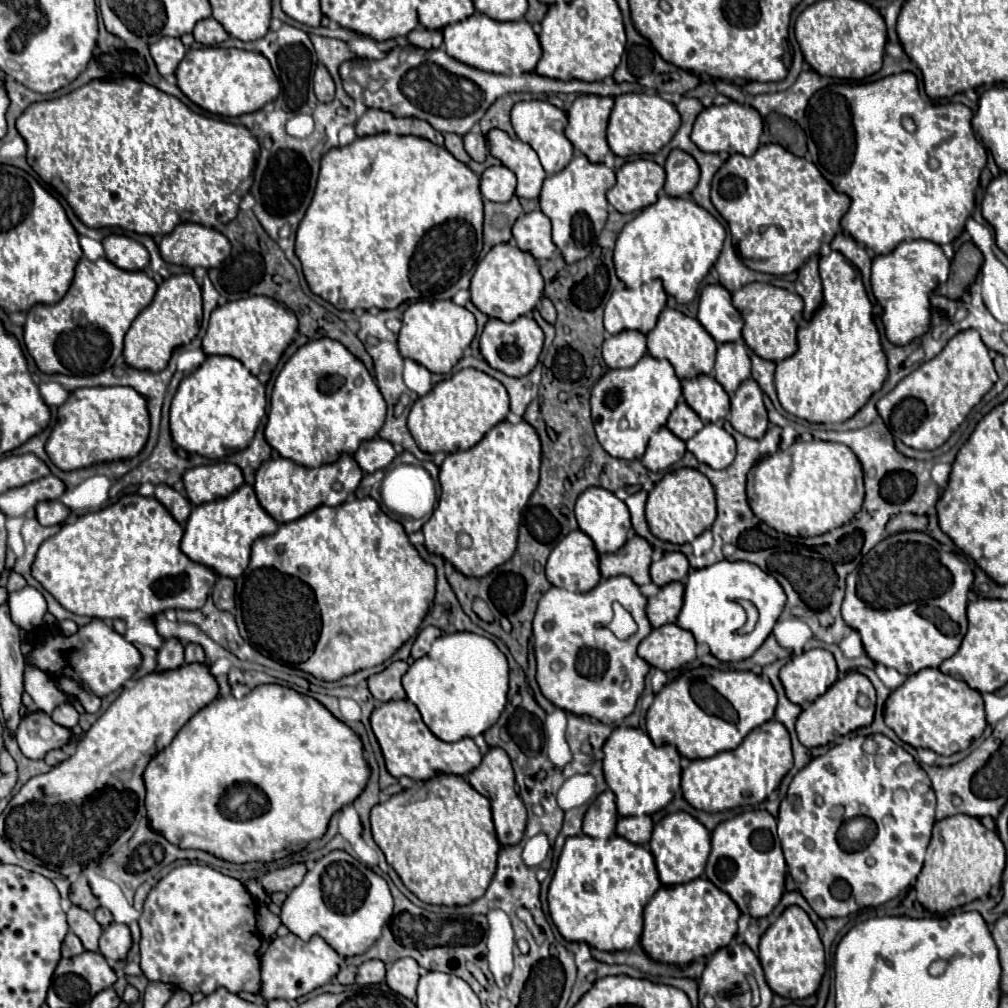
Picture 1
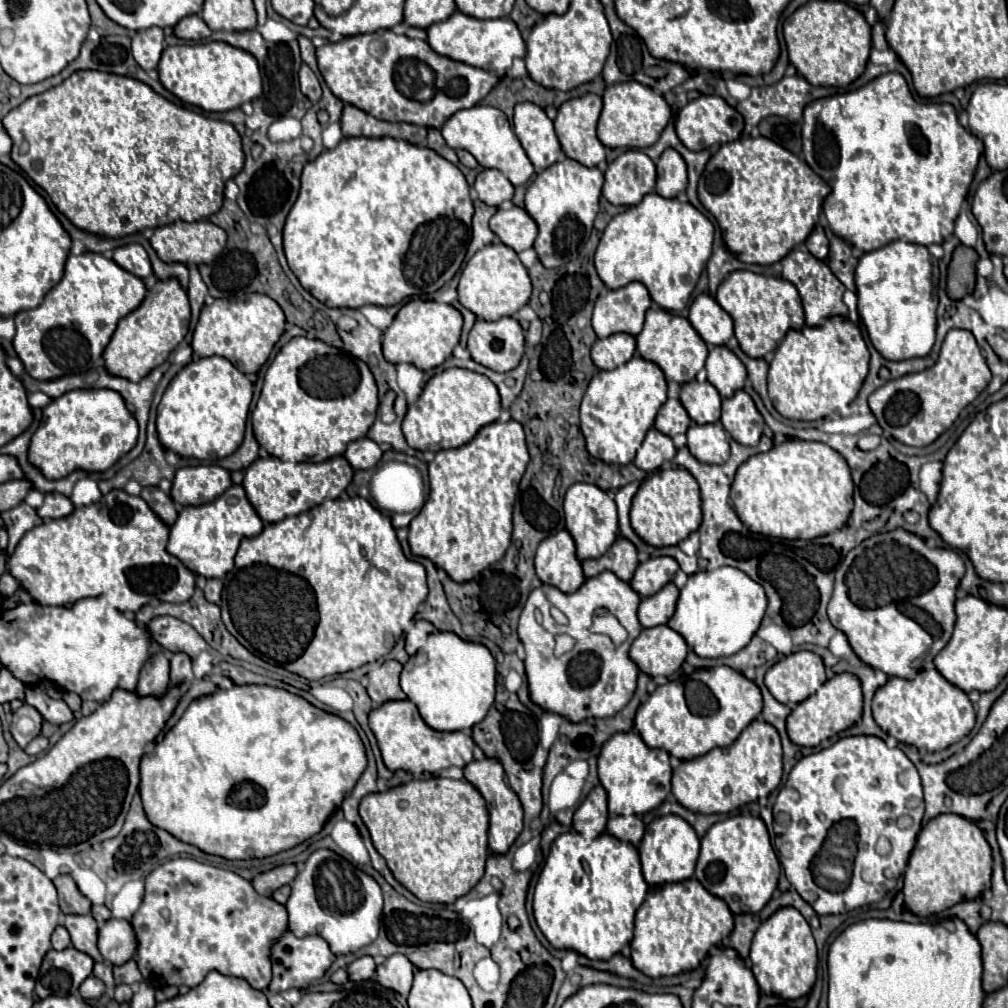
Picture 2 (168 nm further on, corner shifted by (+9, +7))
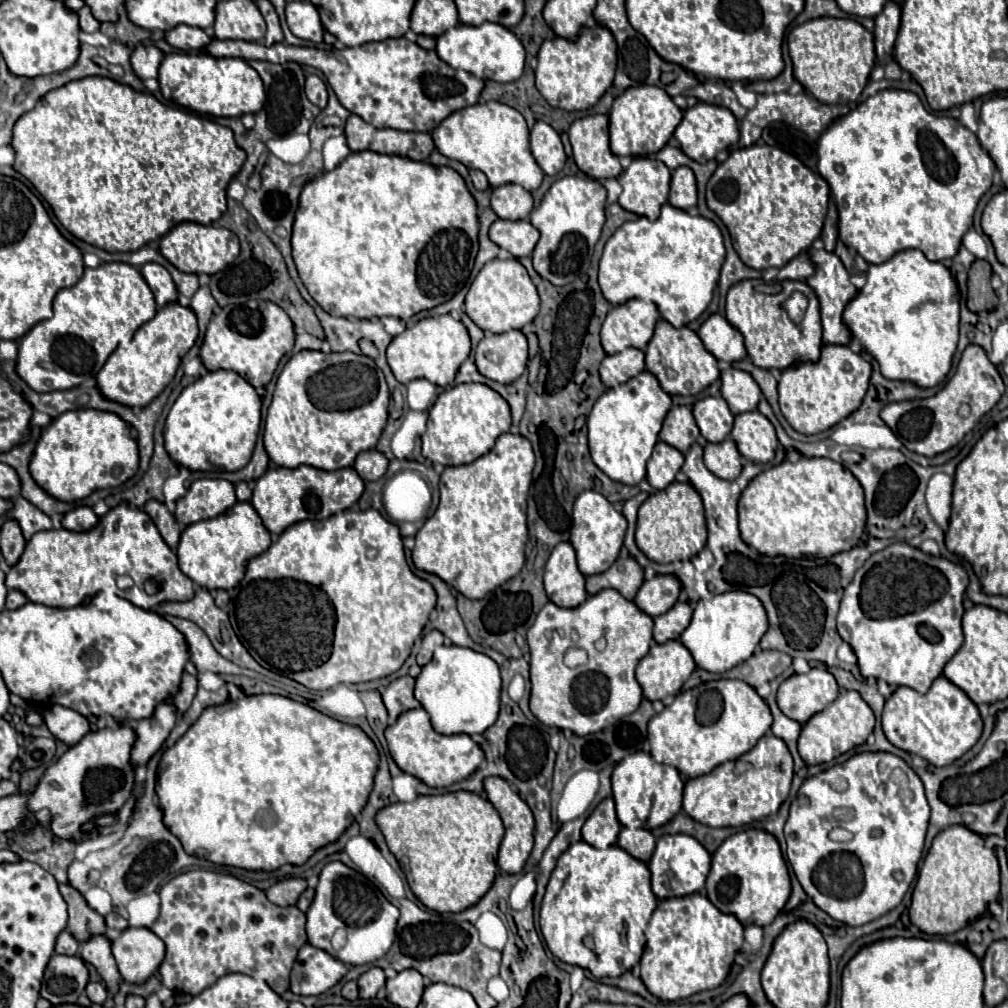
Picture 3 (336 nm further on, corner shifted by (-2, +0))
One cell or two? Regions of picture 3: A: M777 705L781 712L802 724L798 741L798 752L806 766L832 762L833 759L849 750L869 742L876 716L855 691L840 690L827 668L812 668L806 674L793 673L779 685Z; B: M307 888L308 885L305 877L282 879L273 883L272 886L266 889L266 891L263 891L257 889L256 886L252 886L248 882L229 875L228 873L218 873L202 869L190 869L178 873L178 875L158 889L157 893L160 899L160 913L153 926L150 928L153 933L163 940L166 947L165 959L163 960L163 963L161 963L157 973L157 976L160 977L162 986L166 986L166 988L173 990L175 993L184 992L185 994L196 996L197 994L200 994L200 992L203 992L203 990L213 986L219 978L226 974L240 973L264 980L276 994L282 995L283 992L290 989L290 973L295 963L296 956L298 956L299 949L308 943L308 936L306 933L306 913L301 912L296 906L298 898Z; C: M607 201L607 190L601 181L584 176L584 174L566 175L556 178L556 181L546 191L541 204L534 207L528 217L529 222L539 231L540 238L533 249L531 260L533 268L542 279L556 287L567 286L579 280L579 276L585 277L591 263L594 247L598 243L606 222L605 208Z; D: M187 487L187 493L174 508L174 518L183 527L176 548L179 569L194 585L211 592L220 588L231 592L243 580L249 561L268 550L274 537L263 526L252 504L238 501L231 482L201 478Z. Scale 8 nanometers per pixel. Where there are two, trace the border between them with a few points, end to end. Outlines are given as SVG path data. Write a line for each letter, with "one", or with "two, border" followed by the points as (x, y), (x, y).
A: two, border (841, 690), (833, 701), (815, 713), (802, 725)
B: two, border (266, 891), (266, 896), (273, 903), (282, 906), (295, 905)
C: one
D: two, border (238, 501), (214, 517), (195, 521), (183, 528)

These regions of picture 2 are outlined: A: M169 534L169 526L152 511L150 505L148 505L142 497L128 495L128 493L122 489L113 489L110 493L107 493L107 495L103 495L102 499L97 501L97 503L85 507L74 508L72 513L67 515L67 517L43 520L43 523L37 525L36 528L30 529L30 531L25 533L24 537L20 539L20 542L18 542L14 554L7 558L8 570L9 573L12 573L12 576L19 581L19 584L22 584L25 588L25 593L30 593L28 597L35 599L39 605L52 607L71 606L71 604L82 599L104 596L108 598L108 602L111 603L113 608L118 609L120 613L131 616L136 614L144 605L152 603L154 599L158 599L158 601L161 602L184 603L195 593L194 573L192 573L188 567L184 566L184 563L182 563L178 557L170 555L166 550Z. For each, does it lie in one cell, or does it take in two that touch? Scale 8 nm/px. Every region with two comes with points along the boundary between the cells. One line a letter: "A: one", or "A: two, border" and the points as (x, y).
A: one

